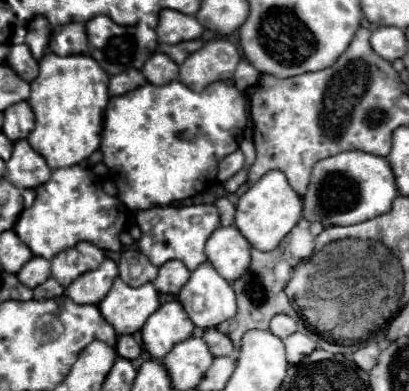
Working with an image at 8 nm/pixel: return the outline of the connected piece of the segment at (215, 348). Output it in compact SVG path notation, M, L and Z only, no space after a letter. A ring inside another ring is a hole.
M210 328L204 332L204 342L210 348L212 356L234 356L234 346L226 334L220 334L216 328Z

